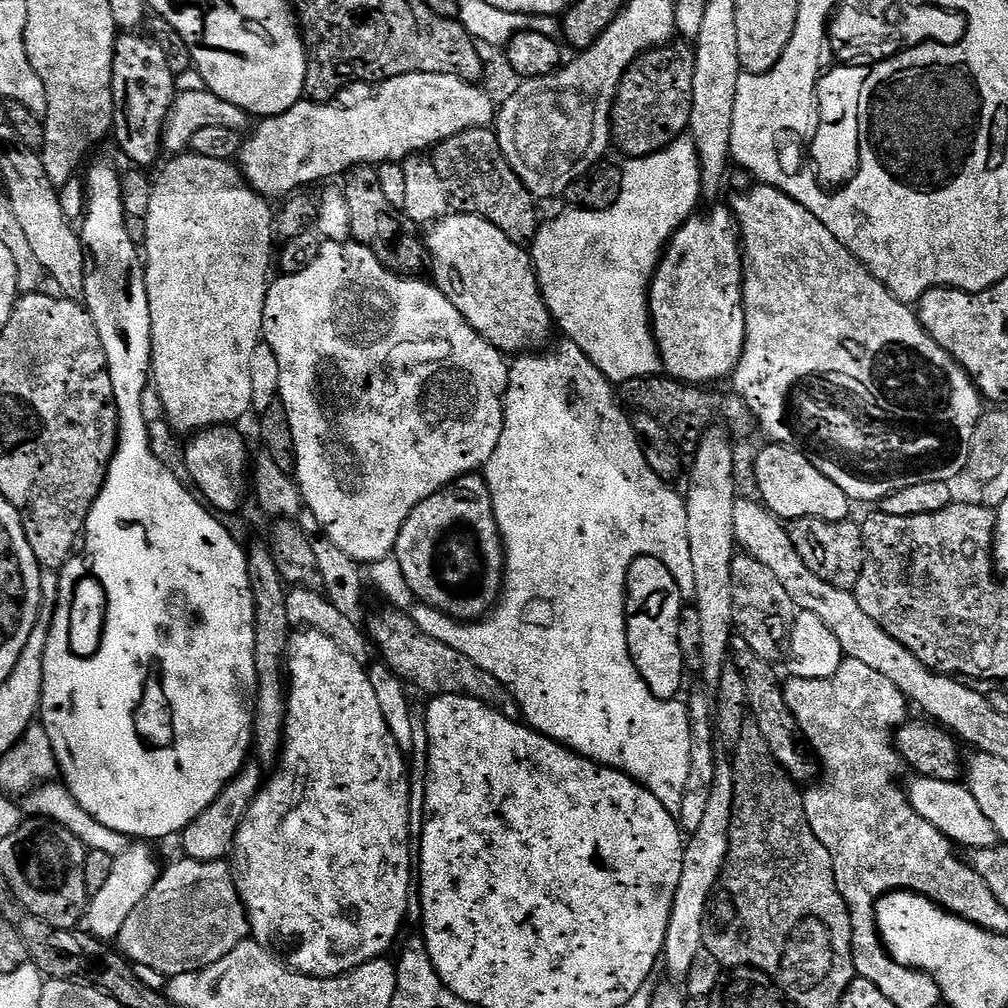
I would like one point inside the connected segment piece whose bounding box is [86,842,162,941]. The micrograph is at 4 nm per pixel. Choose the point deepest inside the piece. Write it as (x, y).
(134, 874)

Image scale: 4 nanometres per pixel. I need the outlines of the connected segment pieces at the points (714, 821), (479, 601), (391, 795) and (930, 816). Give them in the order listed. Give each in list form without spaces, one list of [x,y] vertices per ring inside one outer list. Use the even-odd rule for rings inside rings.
[[[717,782],[712,787],[710,802],[706,802],[706,814],[695,825],[696,833],[684,845],[682,878],[674,894],[670,922],[664,939],[663,963],[680,978],[687,977],[694,958],[704,948],[706,917],[724,866],[728,863],[728,843],[732,833],[732,798],[734,788],[731,783]]]
[[[469,474],[466,476],[459,476],[454,483],[448,484],[442,491],[436,492],[430,498],[426,498],[417,508],[414,508],[411,514],[406,518],[406,522],[398,534],[394,557],[400,563],[402,574],[405,575],[405,580],[419,603],[430,606],[434,610],[438,610],[444,613],[444,615],[452,617],[452,619],[457,622],[475,622],[489,615],[502,596],[502,585],[506,575],[506,561],[504,559],[504,545],[500,543],[500,531],[498,530],[496,519],[494,518],[490,490],[486,486],[483,475]]]
[[[300,630],[288,641],[286,653],[286,703],[288,712],[284,716],[284,743],[278,759],[278,767],[267,777],[266,783],[254,798],[250,810],[236,832],[234,843],[234,879],[241,897],[257,896],[264,900],[260,913],[254,920],[260,923],[259,939],[269,942],[275,936],[284,940],[293,940],[296,949],[292,957],[286,960],[289,968],[307,976],[341,976],[344,972],[353,972],[366,962],[383,957],[384,952],[396,940],[400,927],[404,924],[404,915],[408,912],[408,887],[414,884],[414,856],[408,853],[408,788],[410,776],[406,771],[406,756],[390,734],[386,718],[382,718],[382,709],[378,707],[378,698],[374,698],[374,686],[370,686],[368,673],[361,661],[346,654],[332,640],[318,632]]]
[[[927,778],[913,779],[912,785],[907,785],[906,795],[917,815],[923,818],[930,826],[934,826],[953,845],[961,849],[975,850],[978,848],[997,847],[998,837],[994,826],[982,814],[978,802],[974,802],[972,793],[963,783],[950,780],[930,780]]]

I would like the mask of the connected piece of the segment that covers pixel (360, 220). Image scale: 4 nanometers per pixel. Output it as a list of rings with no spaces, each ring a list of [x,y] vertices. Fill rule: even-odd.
[[[357,164],[343,173],[344,188],[342,195],[346,202],[346,210],[350,210],[351,239],[357,244],[366,246],[391,272],[397,274],[416,274],[420,267],[425,267],[426,252],[412,236],[395,236],[400,224],[396,221],[397,213],[392,205],[386,202],[386,194],[382,194],[382,182],[378,182],[376,168],[370,164]]]

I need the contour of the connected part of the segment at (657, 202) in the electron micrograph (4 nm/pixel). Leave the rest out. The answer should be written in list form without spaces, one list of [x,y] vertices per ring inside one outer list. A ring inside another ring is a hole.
[[[681,138],[654,154],[638,156],[629,159],[627,163],[628,165],[623,165],[620,173],[620,194],[609,211],[588,212],[584,208],[569,207],[568,212],[562,213],[557,220],[548,220],[545,224],[543,221],[537,227],[536,234],[530,241],[530,261],[536,273],[536,283],[540,285],[540,294],[544,297],[544,304],[551,312],[553,321],[588,355],[588,360],[592,363],[589,365],[595,371],[600,372],[609,382],[623,382],[643,376],[655,376],[661,371],[660,353],[656,350],[650,331],[646,293],[652,279],[652,273],[656,271],[656,266],[660,263],[661,255],[668,241],[684,225],[685,220],[697,211],[696,192],[698,196],[698,189],[700,188],[700,160],[696,156],[696,147],[690,138]]]

